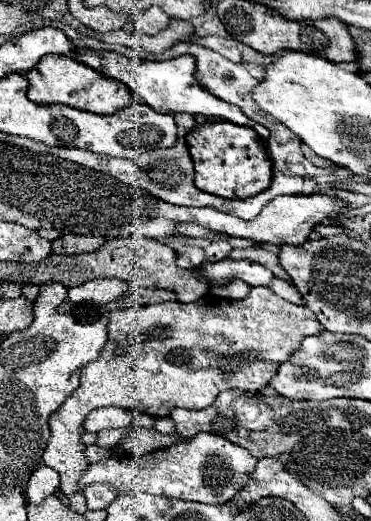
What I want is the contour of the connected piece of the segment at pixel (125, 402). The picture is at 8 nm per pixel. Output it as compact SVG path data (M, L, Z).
M254 286L244 300L224 300L206 294L198 302L160 302L142 308L114 310L108 314L108 342L100 356L90 362L80 376L80 388L72 392L64 404L50 416L50 440L44 450L44 464L60 474L60 490L66 496L76 494L80 478L90 462L84 456L82 432L86 416L102 406L120 406L134 412L144 412L152 418L168 416L172 408L208 408L224 390L236 388L242 392L260 392L276 374L280 362L296 350L306 336L320 334L324 328L308 306L296 306L276 296L268 286Z

